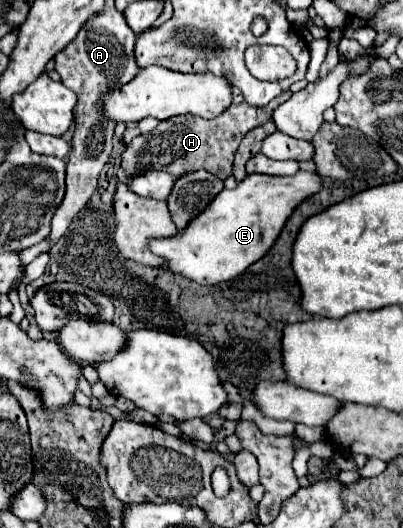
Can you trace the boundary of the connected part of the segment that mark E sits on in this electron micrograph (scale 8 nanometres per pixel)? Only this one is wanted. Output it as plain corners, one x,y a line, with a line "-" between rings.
296,172
294,176
250,174
234,190
224,188
182,232
168,238
150,238
148,248
166,260
170,272
182,274
202,286
232,280
262,258
264,250
278,238
296,202
302,202
316,190
320,190
320,176
310,172

